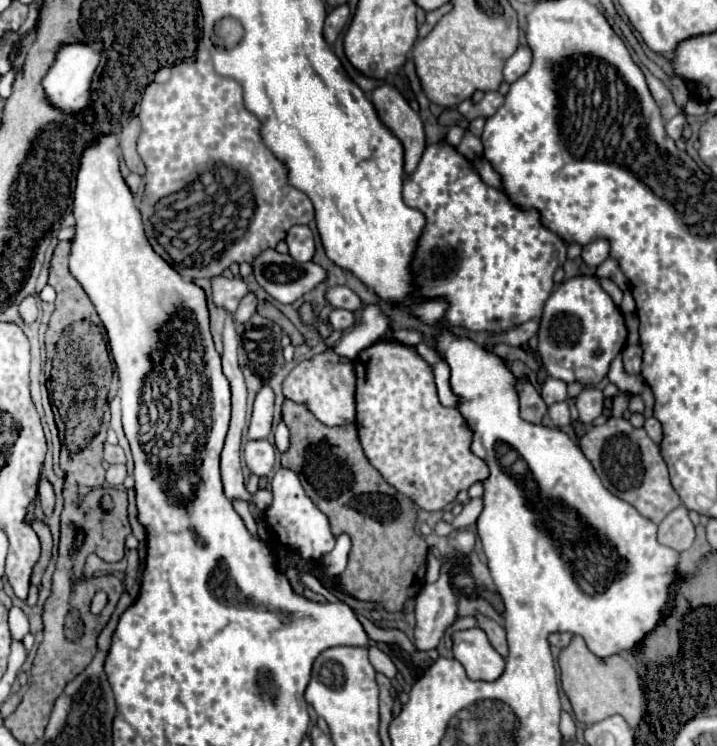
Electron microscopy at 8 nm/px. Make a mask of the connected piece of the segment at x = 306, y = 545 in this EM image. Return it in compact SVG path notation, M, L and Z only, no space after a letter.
M280 469L274 475L270 489L274 499L266 509L266 523L270 533L278 539L278 543L284 545L288 551L296 553L298 557L312 561L320 561L326 553L330 553L334 549L334 535L330 531L328 517L304 493L304 487L296 473L290 469Z

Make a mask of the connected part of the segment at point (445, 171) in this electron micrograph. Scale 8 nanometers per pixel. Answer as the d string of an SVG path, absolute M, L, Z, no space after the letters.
M434 143L430 147L426 147L424 155L422 155L422 161L420 165L416 167L416 171L408 173L404 177L404 189L402 189L402 195L404 195L404 203L422 211L424 217L426 217L426 225L418 237L418 243L416 243L416 251L414 251L414 257L412 257L412 263L410 263L410 273L412 273L412 285L416 285L414 289L414 295L420 297L420 299L440 299L440 301L446 301L448 303L448 309L444 313L444 319L448 321L448 325L452 327L464 327L464 329L470 329L470 331L488 331L488 333L502 333L504 329L510 329L512 325L520 325L524 321L530 321L530 319L540 319L540 313L542 313L542 307L544 307L544 301L550 297L552 293L552 275L554 271L564 265L566 261L566 245L564 241L550 229L546 229L540 221L540 215L536 209L520 209L516 203L510 201L510 197L502 191L502 189L494 189L490 185L486 185L478 171L470 165L470 161L460 155L450 143Z

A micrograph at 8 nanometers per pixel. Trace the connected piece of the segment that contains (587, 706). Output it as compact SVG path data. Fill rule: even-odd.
M576 635L568 647L560 651L558 657L560 665L560 679L562 689L568 695L574 715L580 723L592 725L598 723L610 715L622 715L630 727L636 727L642 719L642 705L644 705L644 693L640 689L640 677L630 667L630 663L620 657L620 665L616 657L608 659L596 659L596 655L586 647L584 639ZM622 691L622 695L620 695Z

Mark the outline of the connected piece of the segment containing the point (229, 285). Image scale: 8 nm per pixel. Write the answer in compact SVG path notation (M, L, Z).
M218 275L218 277L212 277L210 283L212 283L214 305L226 309L228 313L234 313L240 299L248 293L248 287L242 279L226 279L226 277Z

